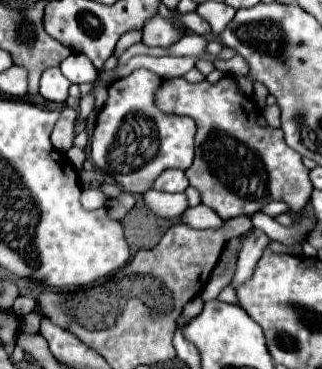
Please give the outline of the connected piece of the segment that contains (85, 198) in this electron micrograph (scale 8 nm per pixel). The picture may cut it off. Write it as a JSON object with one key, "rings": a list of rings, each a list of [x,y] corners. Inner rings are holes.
{"rings":[[[97,189],[82,190],[80,202],[87,210],[95,210],[104,206],[105,195]]]}

